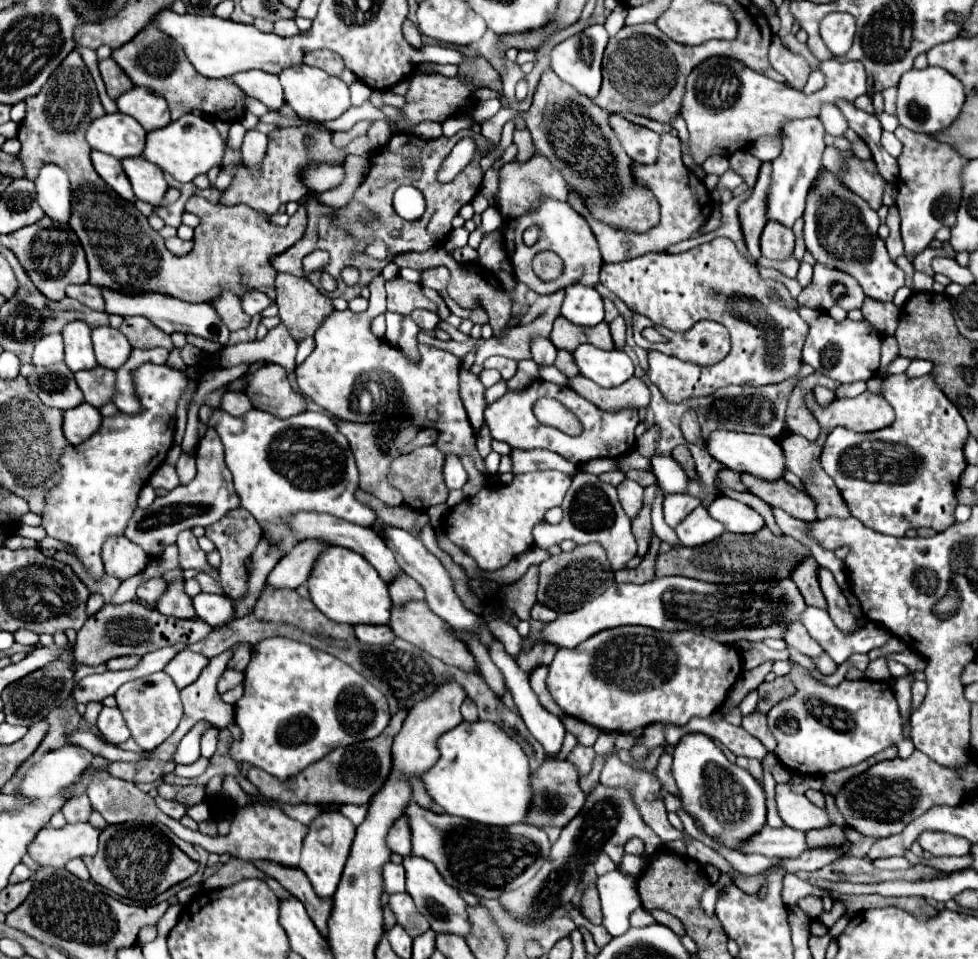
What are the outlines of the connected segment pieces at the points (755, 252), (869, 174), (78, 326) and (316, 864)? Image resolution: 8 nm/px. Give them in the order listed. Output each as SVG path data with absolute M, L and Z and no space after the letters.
M762 162L758 182L752 190L752 196L738 208L746 246L748 246L754 260L760 258L760 232L762 232L764 224L768 222L768 218L766 218L766 206L768 206L766 202L768 200L766 198L768 198L768 184L772 180L770 174L772 174L772 164Z
M846 154L848 160L848 172L840 182L848 186L854 194L864 196L864 200L878 210L882 206L882 194L888 186L888 182L876 172L876 164L872 160L858 160L856 156Z
M76 320L72 324L66 324L62 330L64 336L64 348L66 348L66 366L72 372L80 370L92 370L96 368L96 356L92 348L90 328L82 320Z
M324 812L308 828L310 828L308 836L304 838L304 844L302 844L300 868L304 870L314 892L320 898L332 898L336 892L336 886L340 882L346 858L350 854L350 846L354 842L354 830L356 828L340 812Z

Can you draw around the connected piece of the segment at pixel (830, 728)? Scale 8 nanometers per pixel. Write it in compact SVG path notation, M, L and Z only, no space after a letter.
M792 662L788 678L794 680L796 692L788 700L772 706L766 718L770 732L778 740L776 756L792 774L824 776L856 766L890 744L898 746L902 758L914 752L912 740L902 734L902 718L890 684L862 678L844 680L832 688L812 676L804 676L796 662Z

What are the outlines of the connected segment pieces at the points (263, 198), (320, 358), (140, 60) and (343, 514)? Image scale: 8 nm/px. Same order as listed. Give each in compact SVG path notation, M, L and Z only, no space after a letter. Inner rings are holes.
M302 124L296 128L274 128L268 134L268 152L266 152L266 158L260 166L260 172L252 172L252 170L248 172L248 168L240 166L232 184L222 192L220 202L222 204L242 202L242 204L252 206L254 210L264 210L268 214L274 214L274 212L278 212L278 206L288 204L288 202L300 202L302 198L306 198L310 194L308 186L302 182L302 170L306 166L312 166L312 164L342 166L350 154L372 158L374 152L376 152L376 146L366 138L356 138L346 148L334 148L330 144L330 134L314 128L312 124ZM304 128L312 128L310 136L314 138L314 144L310 144L308 148L304 146ZM324 136L328 136L328 138L324 140Z
M376 276L372 282L370 282L370 306L366 312L362 314L356 314L352 310L344 310L344 312L338 312L334 310L326 320L324 324L316 330L314 334L314 340L316 340L316 348L314 352L296 368L296 378L298 378L298 386L300 386L300 392L308 398L312 398L318 406L322 406L328 414L332 416L338 416L338 418L344 418L344 420L350 420L350 422L376 422L380 420L384 414L394 414L394 412L402 412L402 414L410 414L414 424L420 424L420 428L428 428L428 426L434 426L440 436L436 440L436 446L440 448L440 452L444 454L466 454L470 452L476 460L476 468L482 472L482 474L488 474L484 470L484 464L482 464L482 458L478 456L476 452L476 440L474 440L474 434L470 432L470 422L468 422L468 416L464 412L464 406L462 406L462 400L458 396L458 368L460 368L460 360L456 356L452 356L450 352L444 352L444 350L438 350L438 348L432 348L432 346L424 346L424 344L418 344L420 348L420 362L412 364L398 348L390 346L386 340L382 338L376 338L370 330L370 324L376 316L384 314L386 312L386 290L384 290L384 278L382 276ZM372 386L384 386L384 402L382 398L376 394L376 390ZM368 390L372 394L372 410L370 412L362 412L360 410L360 394Z
M152 20L142 32L138 32L130 42L126 42L122 48L116 48L112 52L112 58L116 64L128 74L128 78L134 82L134 86L144 86L162 98L166 98L172 120L180 118L186 112L192 112L194 108L214 116L224 122L236 122L242 120L244 108L242 108L242 94L236 84L232 84L230 78L206 78L188 64L188 58L184 56L184 50L178 48L178 44L166 34L156 28L156 22Z
M254 408L234 418L224 410L216 410L210 418L210 426L224 444L226 464L234 476L234 488L242 506L258 520L260 528L270 536L270 544L282 556L300 544L288 524L296 512L332 514L364 527L374 524L376 512L356 500L356 490L360 490L358 468L348 440L338 432L332 416L302 412L280 420Z

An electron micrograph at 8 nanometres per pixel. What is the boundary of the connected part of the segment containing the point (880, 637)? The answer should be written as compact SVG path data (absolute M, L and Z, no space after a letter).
M812 606L804 610L802 624L836 664L842 664L852 654L866 654L872 648L884 646L892 636L884 626L876 622L868 622L864 628L854 632L840 632L840 628L832 624L832 618L826 610Z

